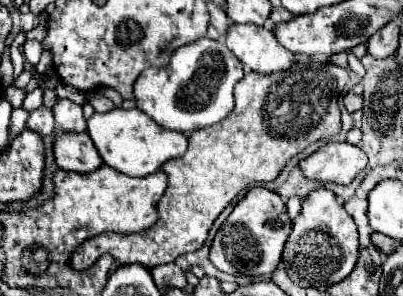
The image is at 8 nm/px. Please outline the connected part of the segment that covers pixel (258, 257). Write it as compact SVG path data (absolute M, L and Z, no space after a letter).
M252 187L244 199L238 201L220 231L216 233L210 249L210 261L216 269L230 275L270 275L280 263L284 243L290 235L292 221L286 213L282 197L264 187Z

